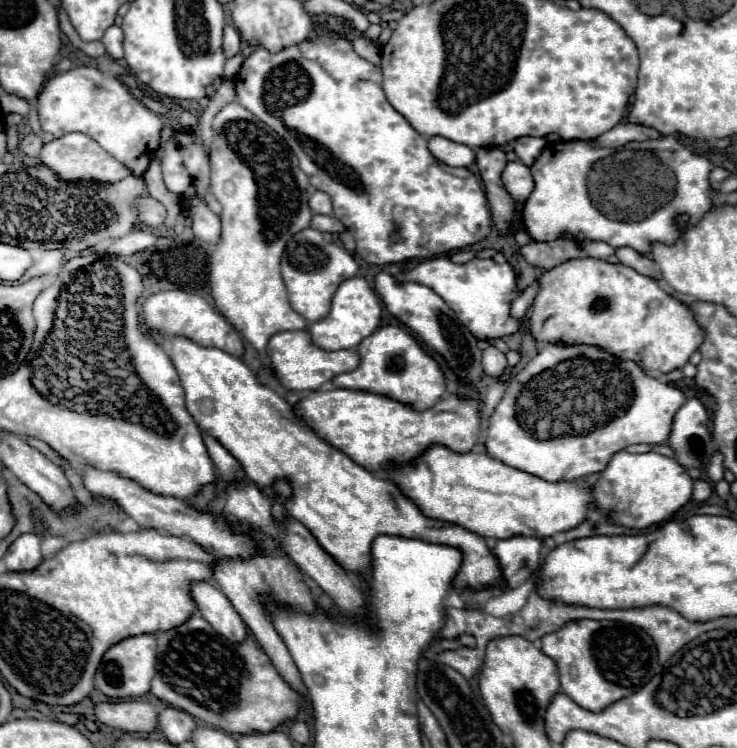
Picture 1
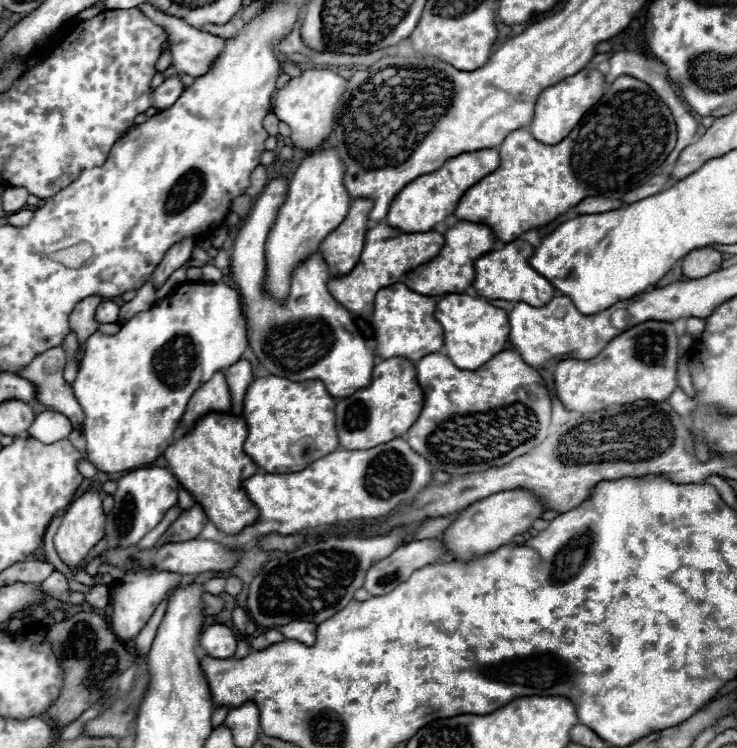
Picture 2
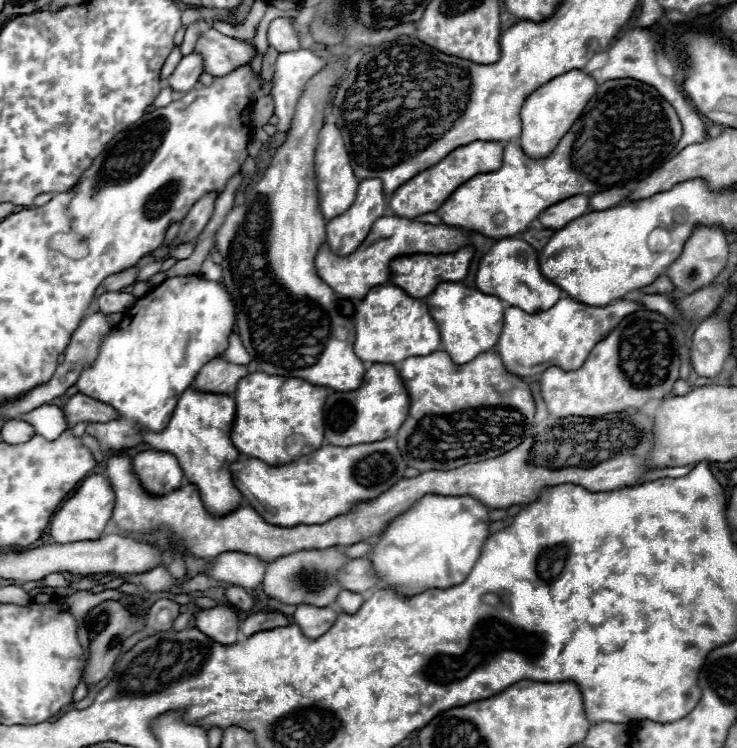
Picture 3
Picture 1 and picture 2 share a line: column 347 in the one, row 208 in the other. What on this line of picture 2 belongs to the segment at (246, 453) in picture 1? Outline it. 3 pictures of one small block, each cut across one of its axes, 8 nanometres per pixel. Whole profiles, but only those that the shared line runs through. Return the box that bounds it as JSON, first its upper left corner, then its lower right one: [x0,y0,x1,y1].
[454,76,676,242]

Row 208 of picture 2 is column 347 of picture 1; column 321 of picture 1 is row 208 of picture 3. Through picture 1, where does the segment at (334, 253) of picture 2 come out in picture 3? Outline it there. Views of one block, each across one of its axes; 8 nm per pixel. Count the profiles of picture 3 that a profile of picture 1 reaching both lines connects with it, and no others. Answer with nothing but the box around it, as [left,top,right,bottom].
[326,180,386,256]

